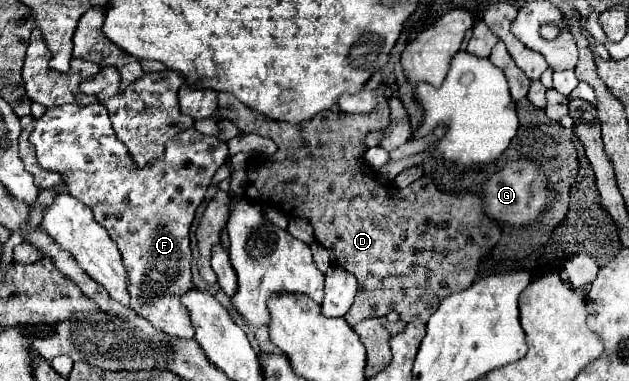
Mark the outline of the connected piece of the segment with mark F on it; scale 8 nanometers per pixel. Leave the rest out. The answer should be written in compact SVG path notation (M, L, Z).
M99 102L87 106L63 104L47 108L47 112L39 120L35 120L35 130L29 140L37 150L39 164L61 174L69 194L93 210L95 220L109 232L109 236L117 244L123 256L123 264L129 272L131 308L163 334L193 338L187 310L179 300L181 294L185 294L193 286L189 226L193 222L197 206L205 198L213 174L229 158L227 144L215 136L203 136L195 128L183 130L175 138L171 138L171 142L167 142L163 160L155 160L143 168L137 168L135 164L125 164L125 146L115 136L107 108Z

